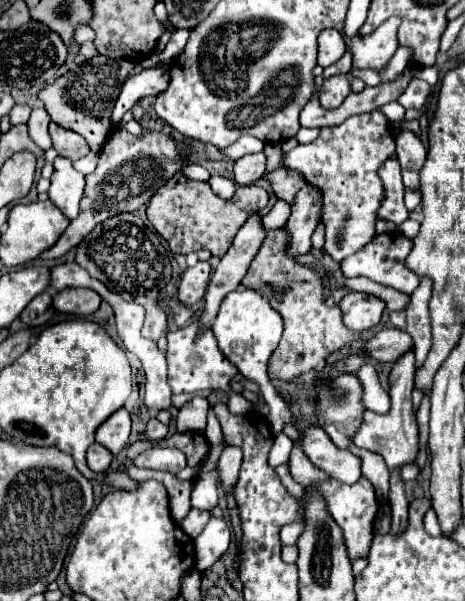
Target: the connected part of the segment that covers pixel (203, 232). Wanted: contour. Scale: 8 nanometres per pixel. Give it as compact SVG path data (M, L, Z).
M177 172L151 198L147 208L147 218L155 226L155 230L169 242L171 252L189 254L197 250L209 250L213 256L221 258L231 246L233 236L247 220L247 216L255 210L265 208L267 202L269 202L267 190L257 184L237 186L237 192L231 200L221 200L211 190L209 182L195 182L185 178L183 172Z

